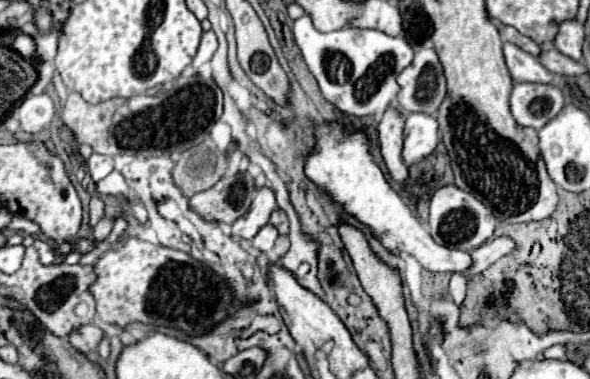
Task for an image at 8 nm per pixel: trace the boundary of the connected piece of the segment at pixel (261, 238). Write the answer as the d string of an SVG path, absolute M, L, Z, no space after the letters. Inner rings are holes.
M265 224L265 226L257 232L257 236L251 240L251 246L253 246L255 250L259 250L259 252L267 252L267 250L273 248L277 236L279 236L279 232L275 230L275 226L273 226L273 224Z

